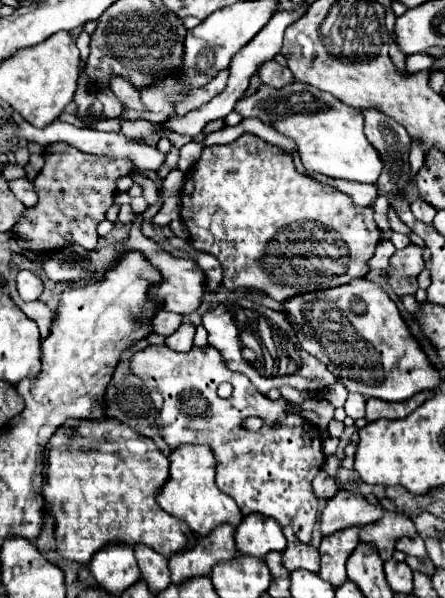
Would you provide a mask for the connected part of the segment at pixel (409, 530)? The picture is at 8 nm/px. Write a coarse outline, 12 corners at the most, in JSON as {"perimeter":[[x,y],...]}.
{"perimeter":[[384,510],[376,524],[360,528],[360,542],[392,558],[396,540],[416,536],[414,522]]}

